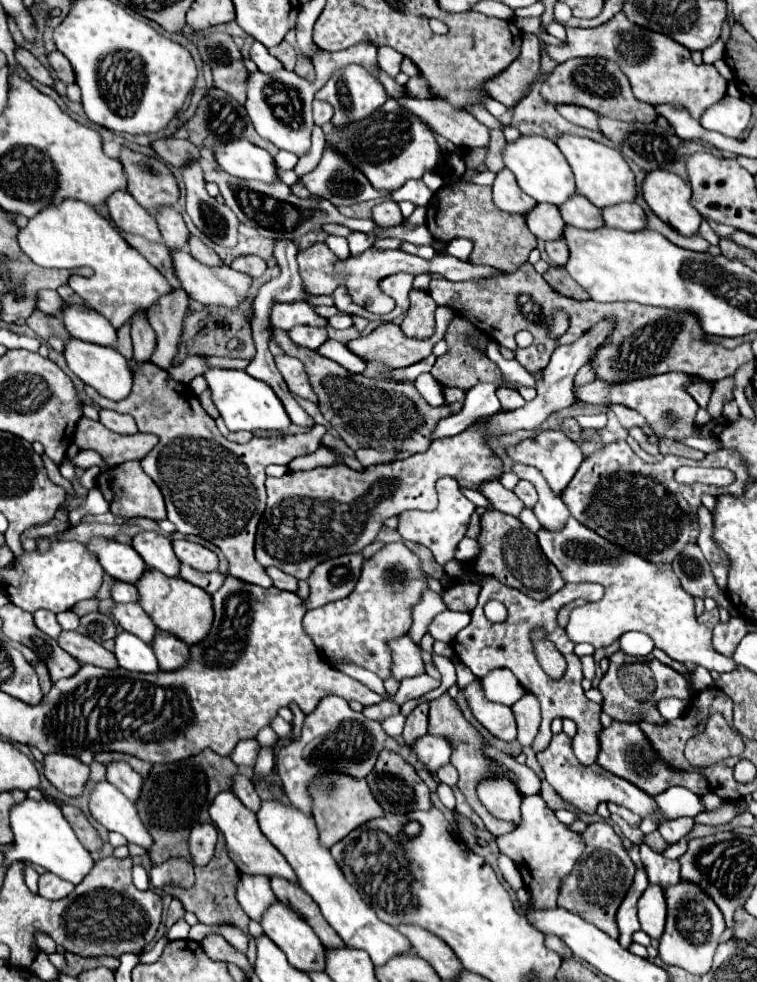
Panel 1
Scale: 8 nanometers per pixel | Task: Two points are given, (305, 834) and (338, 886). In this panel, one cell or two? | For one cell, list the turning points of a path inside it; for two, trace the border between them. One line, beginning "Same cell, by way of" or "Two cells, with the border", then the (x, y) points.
Same cell, by way of (320, 860)

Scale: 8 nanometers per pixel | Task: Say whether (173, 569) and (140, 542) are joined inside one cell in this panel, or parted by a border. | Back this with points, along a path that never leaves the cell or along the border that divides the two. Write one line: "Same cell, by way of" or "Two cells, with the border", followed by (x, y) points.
Same cell, by way of (155, 556)

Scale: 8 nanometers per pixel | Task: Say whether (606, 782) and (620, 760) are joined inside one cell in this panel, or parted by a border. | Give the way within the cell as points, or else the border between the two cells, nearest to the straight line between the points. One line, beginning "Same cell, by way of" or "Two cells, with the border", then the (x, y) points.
Two cells, with the border (596, 763), (601, 768), (606, 769), (606, 771), (614, 773), (614, 775), (622, 777), (626, 781), (630, 781), (632, 785), (647, 793)

